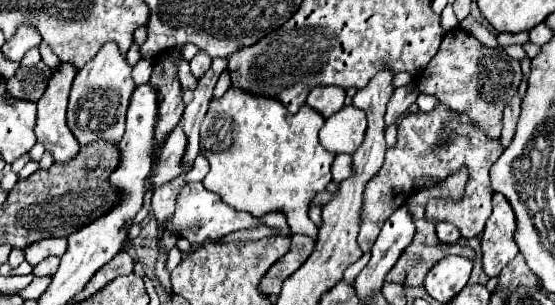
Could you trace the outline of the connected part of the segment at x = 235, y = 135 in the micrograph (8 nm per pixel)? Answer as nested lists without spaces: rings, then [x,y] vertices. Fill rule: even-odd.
[[[231,86],[221,98],[209,102],[209,112],[205,114],[201,126],[201,154],[209,160],[211,170],[203,178],[203,186],[221,196],[223,202],[235,210],[249,212],[253,216],[263,216],[269,212],[283,212],[289,220],[291,232],[307,234],[317,240],[317,226],[309,220],[309,202],[315,192],[323,192],[331,182],[331,162],[333,154],[319,144],[319,130],[325,124],[321,114],[315,114],[311,106],[303,104],[297,114],[289,114],[281,102],[273,98],[263,98],[261,94],[247,94],[247,90],[235,90]]]

